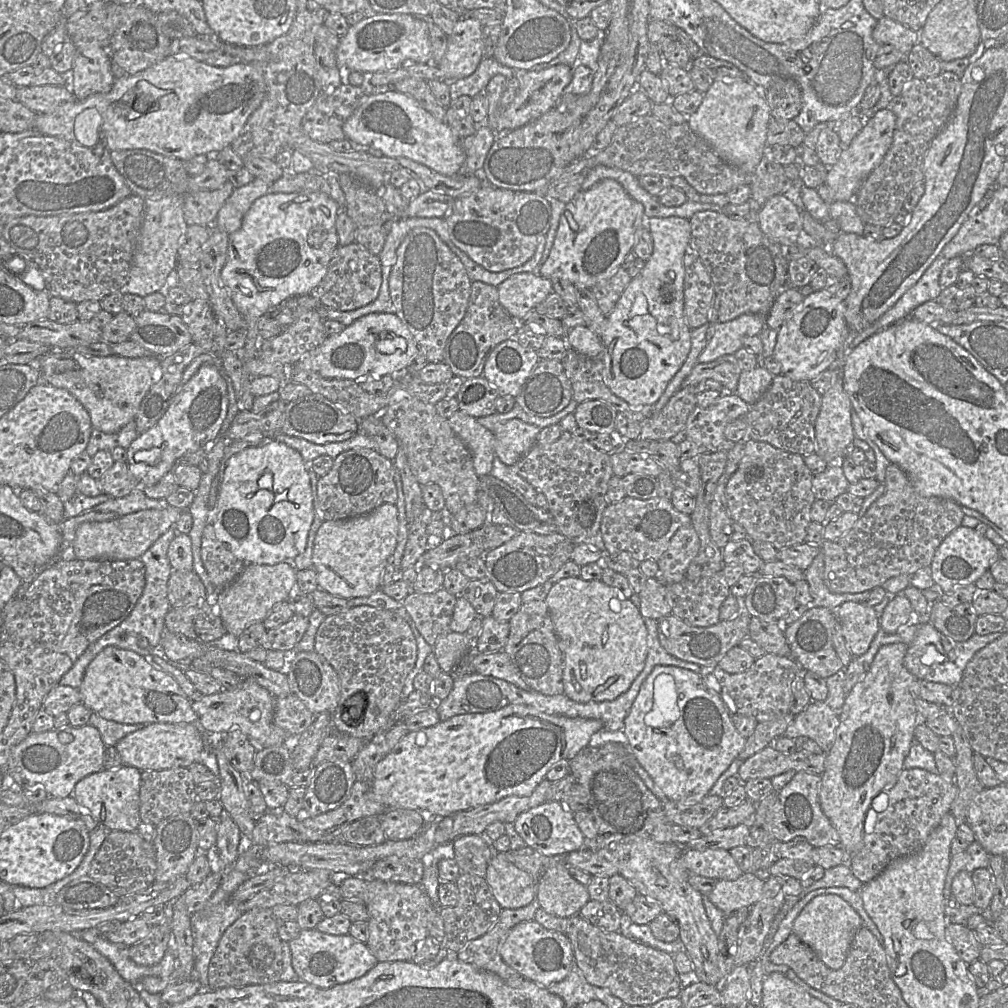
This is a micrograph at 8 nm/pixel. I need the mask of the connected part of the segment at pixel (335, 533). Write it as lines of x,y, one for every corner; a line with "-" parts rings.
382,504
381,506
377,507
376,509
372,510
367,514
356,516
353,518
324,521
319,530
317,531
314,540
314,550
312,557
313,568
317,573
318,588
321,588
322,590
330,593
331,595
339,596
345,599
369,596
376,590
378,590
380,588
381,574
384,571
387,563
389,562
389,558
394,553
398,543
398,527
399,527
399,520
398,520
398,509
396,504

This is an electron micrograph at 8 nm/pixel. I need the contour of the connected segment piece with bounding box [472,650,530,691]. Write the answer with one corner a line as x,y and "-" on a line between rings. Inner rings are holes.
504,650
491,654
477,653
472,665
477,674
499,678
514,684
520,689
530,691
529,686
521,678

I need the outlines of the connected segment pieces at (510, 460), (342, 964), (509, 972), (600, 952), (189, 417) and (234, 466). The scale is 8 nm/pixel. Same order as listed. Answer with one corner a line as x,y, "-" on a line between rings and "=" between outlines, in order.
519,419
495,428
495,454
506,465
516,465
534,445
541,429
=
315,928
301,930
288,944
292,965
299,978
320,988
330,988
358,979
378,962
366,943
355,940
350,934
330,935
=
537,898
522,908
503,908
493,927
458,951
457,959
492,972
512,986
519,986
524,978
502,959
499,948
508,931
521,922
534,920
539,908
=
580,914
568,918
567,933
574,958
585,979
608,989
624,1004
651,1005
665,998
679,997
684,981
678,974
672,955
654,949
620,932
607,932
591,924
=
204,364
193,377
184,384
160,420
149,430
138,437
127,448
127,464
131,474
140,486
152,485
163,478
167,472
172,471
179,458
186,454
203,449
204,446
214,441
221,430
228,410
227,383
219,370
211,365
=
274,439
247,448
227,461
212,524
217,538
245,565
274,565
281,562
294,565
294,559
306,549
314,512
306,462
298,451

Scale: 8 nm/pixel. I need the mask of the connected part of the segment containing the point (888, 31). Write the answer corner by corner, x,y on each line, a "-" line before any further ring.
886,16
877,20
872,37
880,45
893,45
904,53
909,53
915,44
920,43
919,32

